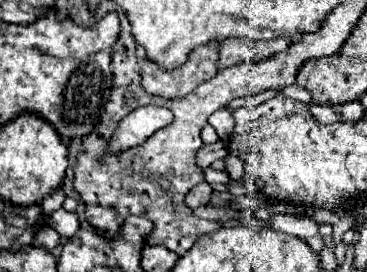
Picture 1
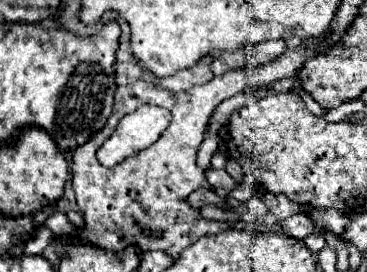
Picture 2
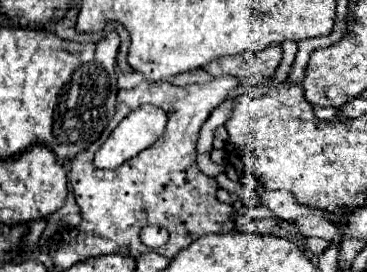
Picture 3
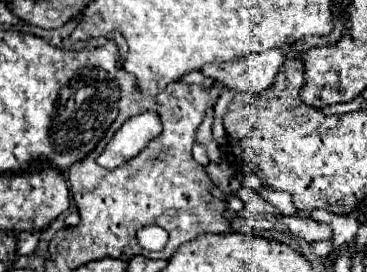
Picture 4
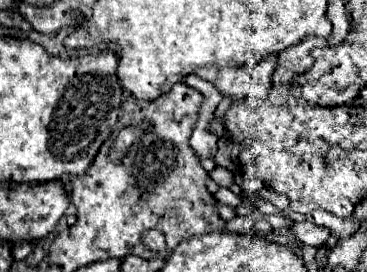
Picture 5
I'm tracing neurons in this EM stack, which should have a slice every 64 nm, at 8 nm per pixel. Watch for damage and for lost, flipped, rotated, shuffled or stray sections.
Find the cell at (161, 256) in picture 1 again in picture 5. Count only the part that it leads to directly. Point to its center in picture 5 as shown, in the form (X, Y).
(138, 271)

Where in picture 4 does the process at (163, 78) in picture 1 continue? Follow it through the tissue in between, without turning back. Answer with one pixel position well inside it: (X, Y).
(195, 77)

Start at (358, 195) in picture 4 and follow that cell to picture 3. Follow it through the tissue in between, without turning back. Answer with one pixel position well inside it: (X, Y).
(335, 165)

